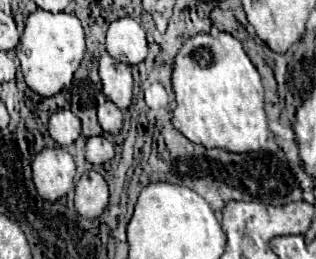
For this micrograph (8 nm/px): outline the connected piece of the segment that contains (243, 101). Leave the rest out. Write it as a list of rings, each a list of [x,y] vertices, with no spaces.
[[[200,33],[190,37],[176,55],[172,87],[178,105],[174,109],[172,123],[192,143],[232,153],[268,149],[270,129],[264,113],[264,89],[260,75],[244,53],[242,43],[230,33],[218,33],[218,37]]]

